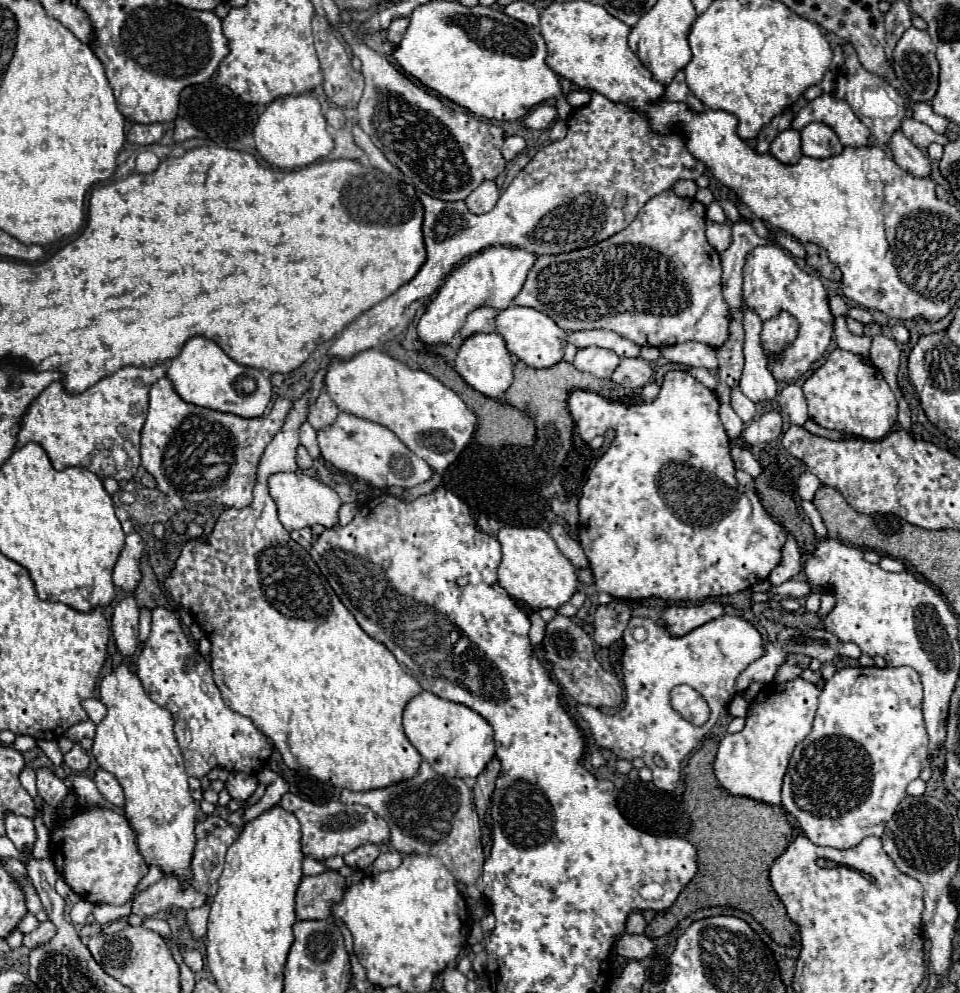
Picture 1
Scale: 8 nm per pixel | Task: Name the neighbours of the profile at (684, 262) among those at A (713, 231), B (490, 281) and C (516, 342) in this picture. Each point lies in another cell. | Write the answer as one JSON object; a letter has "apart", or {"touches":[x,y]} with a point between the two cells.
{"A":{"touches":[707,239]},"B":{"touches":[524,281]},"C":{"touches":[543,313]}}

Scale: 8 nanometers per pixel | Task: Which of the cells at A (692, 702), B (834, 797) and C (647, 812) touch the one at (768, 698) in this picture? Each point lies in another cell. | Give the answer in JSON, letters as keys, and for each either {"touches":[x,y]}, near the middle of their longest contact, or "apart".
{"A":"apart","B":{"touches":[795,746]},"C":{"touches":[732,793]}}

